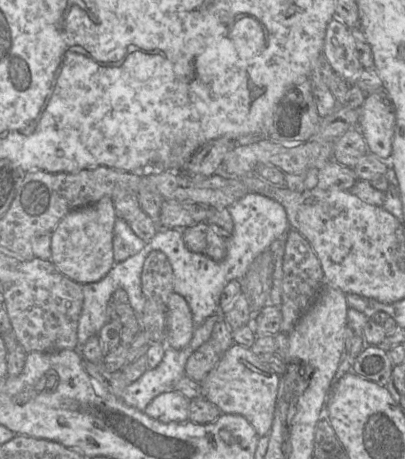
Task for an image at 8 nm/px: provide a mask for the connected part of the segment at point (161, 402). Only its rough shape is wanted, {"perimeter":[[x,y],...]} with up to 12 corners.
{"perimeter":[[176,390],[143,411],[162,423],[186,422],[190,400]]}

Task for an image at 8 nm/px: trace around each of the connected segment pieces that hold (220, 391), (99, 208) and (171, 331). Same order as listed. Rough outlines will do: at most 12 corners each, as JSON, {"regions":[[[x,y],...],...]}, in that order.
{"regions":[[[233,343],[200,385],[222,413],[272,428],[280,375]],[[113,199],[73,209],[51,233],[51,261],[72,280],[115,264]],[[173,291],[167,304],[166,345],[191,341],[195,327],[188,303]]]}

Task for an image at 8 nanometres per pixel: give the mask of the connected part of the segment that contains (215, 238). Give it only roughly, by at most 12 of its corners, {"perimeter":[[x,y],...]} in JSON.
{"perimeter":[[206,221],[184,228],[190,251],[215,262],[225,258],[228,239]]}

